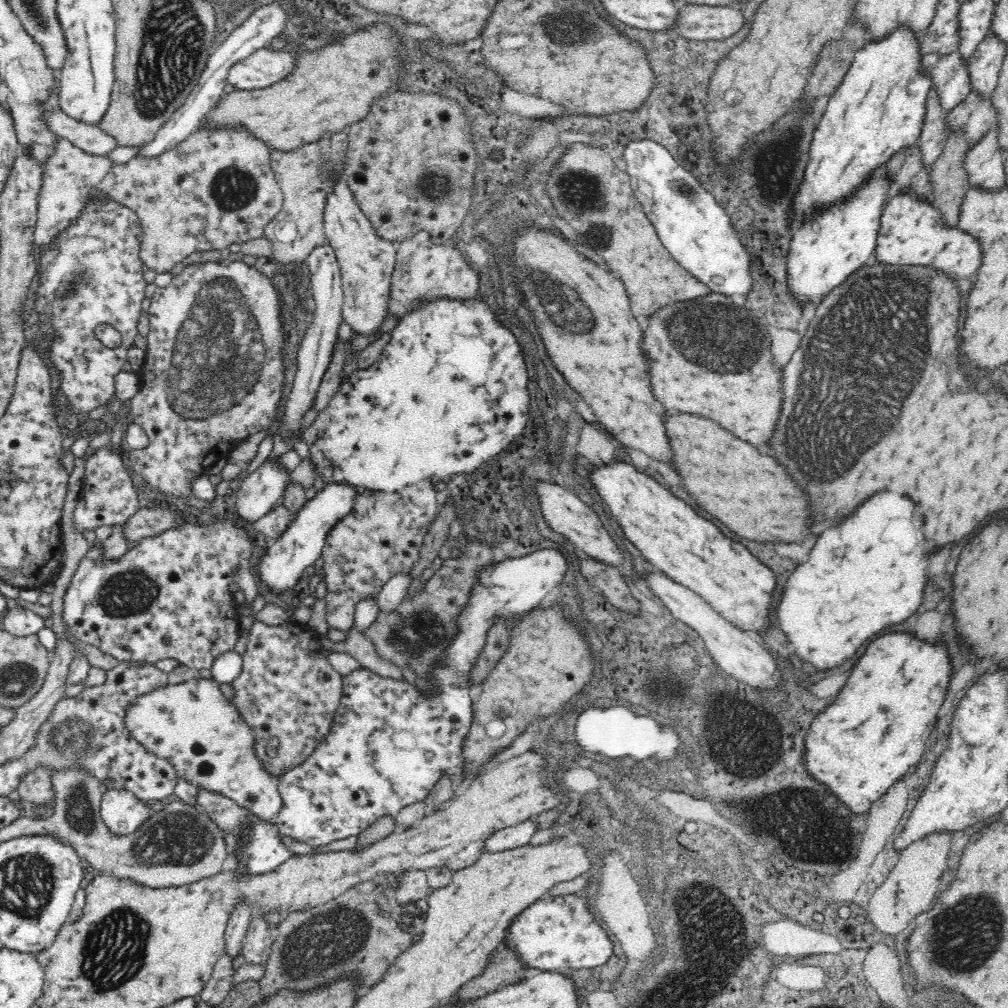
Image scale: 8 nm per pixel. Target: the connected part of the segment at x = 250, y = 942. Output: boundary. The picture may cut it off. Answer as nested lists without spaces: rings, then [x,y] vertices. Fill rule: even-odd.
[[[264,916],[252,918],[248,922],[248,930],[244,936],[244,948],[242,948],[244,958],[254,964],[260,964],[260,962],[266,964],[272,952],[272,944],[274,944],[272,930],[268,928],[268,922],[264,920]]]

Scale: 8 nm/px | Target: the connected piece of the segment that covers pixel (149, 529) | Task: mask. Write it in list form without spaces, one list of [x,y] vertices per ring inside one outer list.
[[[160,504],[156,508],[140,506],[140,510],[124,524],[124,534],[132,548],[132,544],[140,542],[140,538],[148,538],[152,534],[176,526],[176,520],[182,520],[182,514],[174,506],[168,504]]]

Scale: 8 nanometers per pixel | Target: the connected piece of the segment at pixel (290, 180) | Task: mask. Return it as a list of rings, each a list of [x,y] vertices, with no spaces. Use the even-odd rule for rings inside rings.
[[[342,130],[340,134],[334,134],[330,138],[322,138],[314,144],[304,144],[296,150],[270,150],[270,170],[284,194],[280,212],[276,218],[272,218],[264,226],[264,236],[270,240],[270,250],[272,258],[278,264],[304,264],[308,256],[316,250],[318,244],[326,244],[326,226],[324,226],[324,212],[328,198],[338,182],[344,180],[344,174],[348,174],[348,132]],[[278,222],[292,222],[296,224],[296,236],[292,242],[284,242],[274,238],[274,226]]]

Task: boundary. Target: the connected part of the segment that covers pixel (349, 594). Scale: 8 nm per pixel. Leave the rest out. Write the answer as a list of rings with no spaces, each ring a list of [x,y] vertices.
[[[424,476],[414,484],[406,484],[400,490],[380,492],[364,490],[352,510],[336,522],[322,548],[324,560],[324,586],[326,598],[326,620],[330,628],[348,632],[354,626],[354,610],[364,600],[378,600],[382,586],[398,572],[412,572],[420,560],[424,538],[428,536],[430,524],[440,512],[436,504],[436,480]]]

